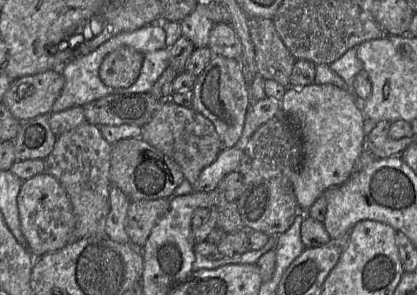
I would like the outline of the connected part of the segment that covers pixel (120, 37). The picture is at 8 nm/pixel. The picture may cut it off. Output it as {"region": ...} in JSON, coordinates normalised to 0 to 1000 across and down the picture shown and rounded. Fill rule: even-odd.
{"region":[[[365,78],[319,105],[290,108],[228,166],[230,183],[242,183],[249,169],[264,180],[278,166],[309,156],[329,173],[350,183],[398,159],[398,112],[388,78]]]}

